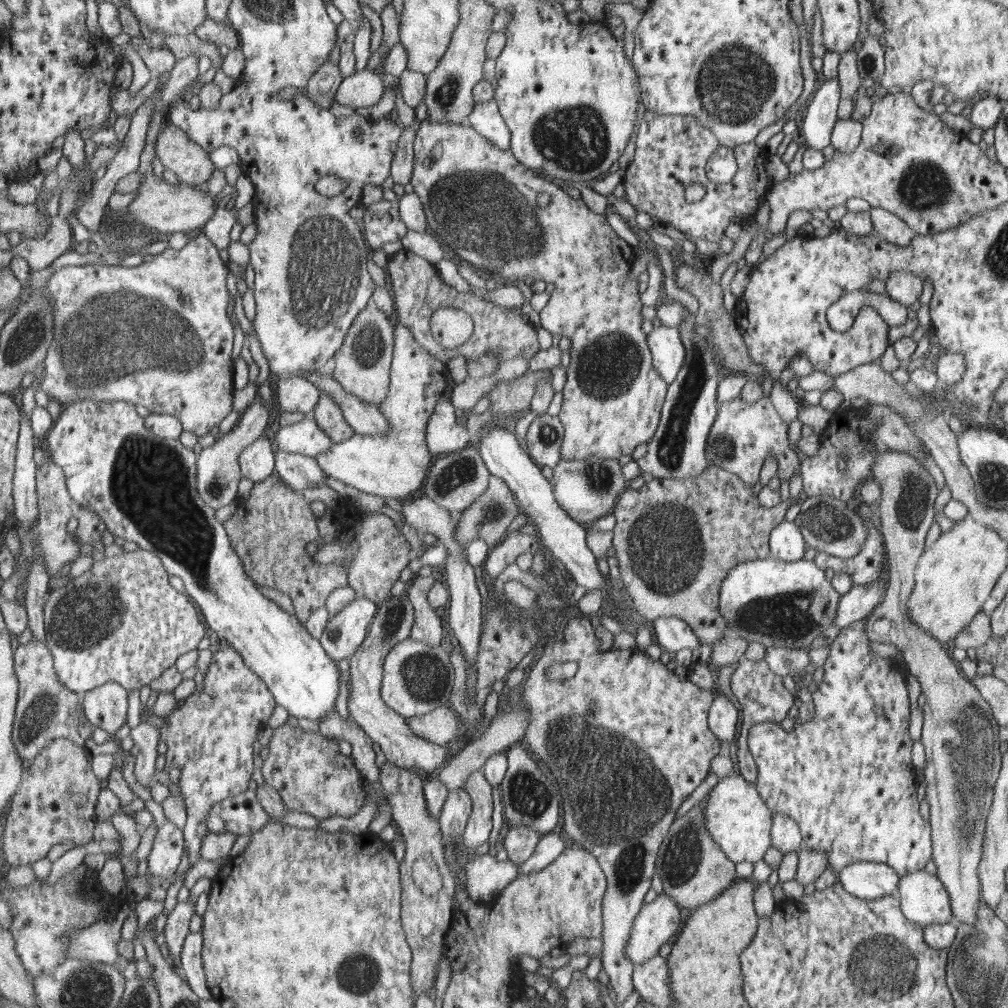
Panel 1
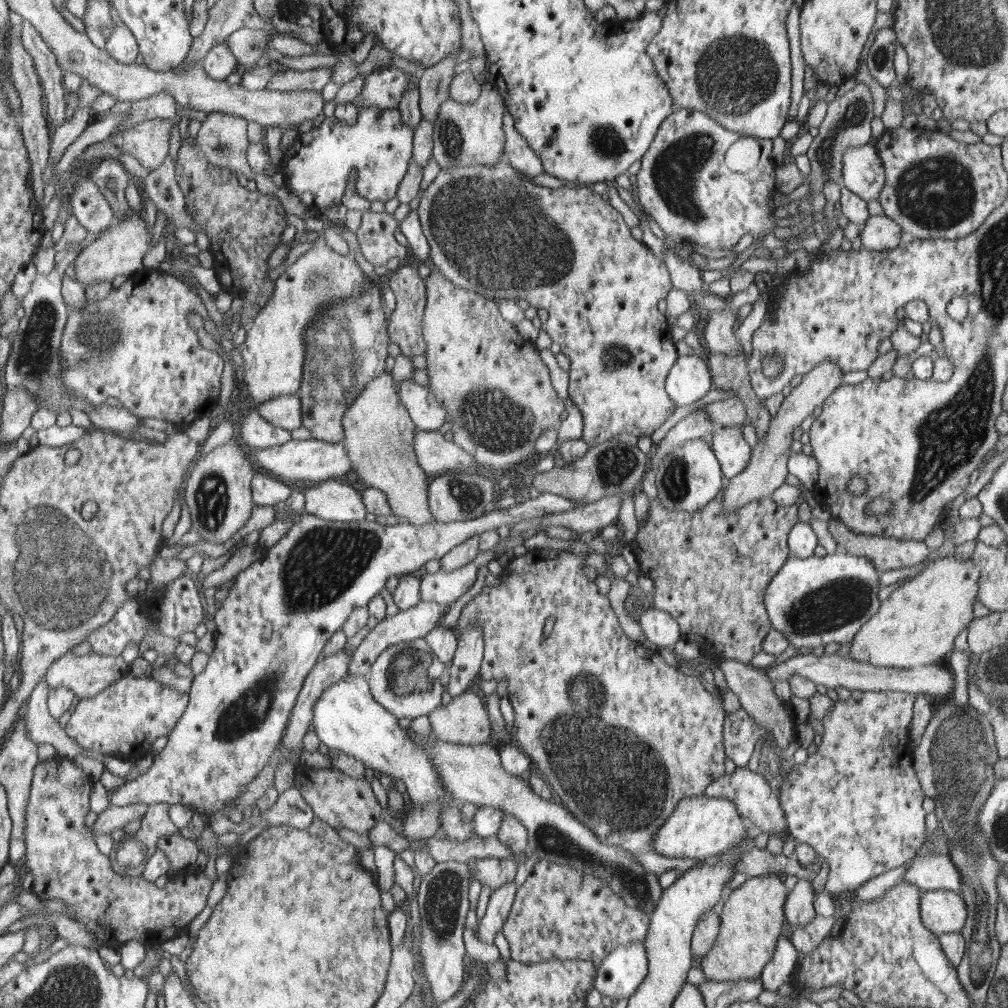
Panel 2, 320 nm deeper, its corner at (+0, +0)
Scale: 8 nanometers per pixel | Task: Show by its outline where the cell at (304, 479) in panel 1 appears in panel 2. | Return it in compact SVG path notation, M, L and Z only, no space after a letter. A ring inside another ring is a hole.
M338 478L320 481L304 494L305 512L321 519L350 522L366 518L362 493Z

